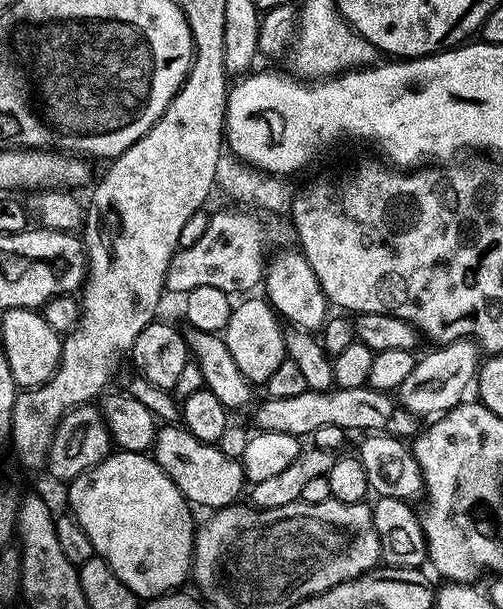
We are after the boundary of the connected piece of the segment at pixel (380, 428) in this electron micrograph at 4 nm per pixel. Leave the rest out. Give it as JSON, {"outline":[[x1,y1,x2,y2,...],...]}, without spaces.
{"outline":[[370,386,362,388,332,387,326,392,306,391,296,395,299,399,299,414,279,414,279,418,267,418,273,426,279,426,277,434,293,434,309,438,321,426,341,426,344,430,360,428,363,434,390,434,396,438,411,438,420,431,420,421,406,408,397,406,392,393,379,392]]}

